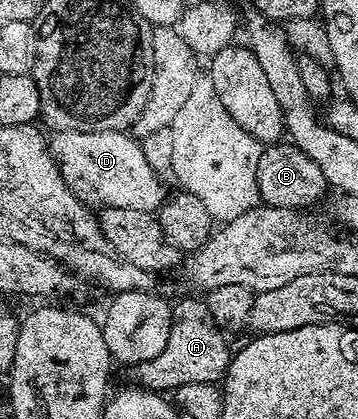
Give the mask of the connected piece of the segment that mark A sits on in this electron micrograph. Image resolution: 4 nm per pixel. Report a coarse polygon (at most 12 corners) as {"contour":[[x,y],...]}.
{"contour":[[205,299],[173,305],[156,358],[133,365],[159,394],[218,384],[232,355]]}

